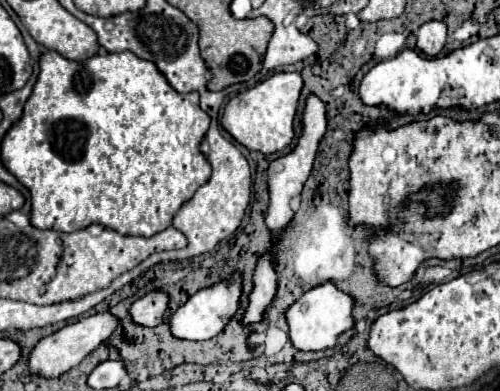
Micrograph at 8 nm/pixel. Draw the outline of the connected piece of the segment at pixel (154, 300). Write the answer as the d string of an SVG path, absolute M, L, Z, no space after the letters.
M151 292L151 294L139 298L137 302L131 304L129 316L139 326L155 328L157 324L163 322L163 314L167 310L167 302L169 302L167 294L163 294L163 292Z

